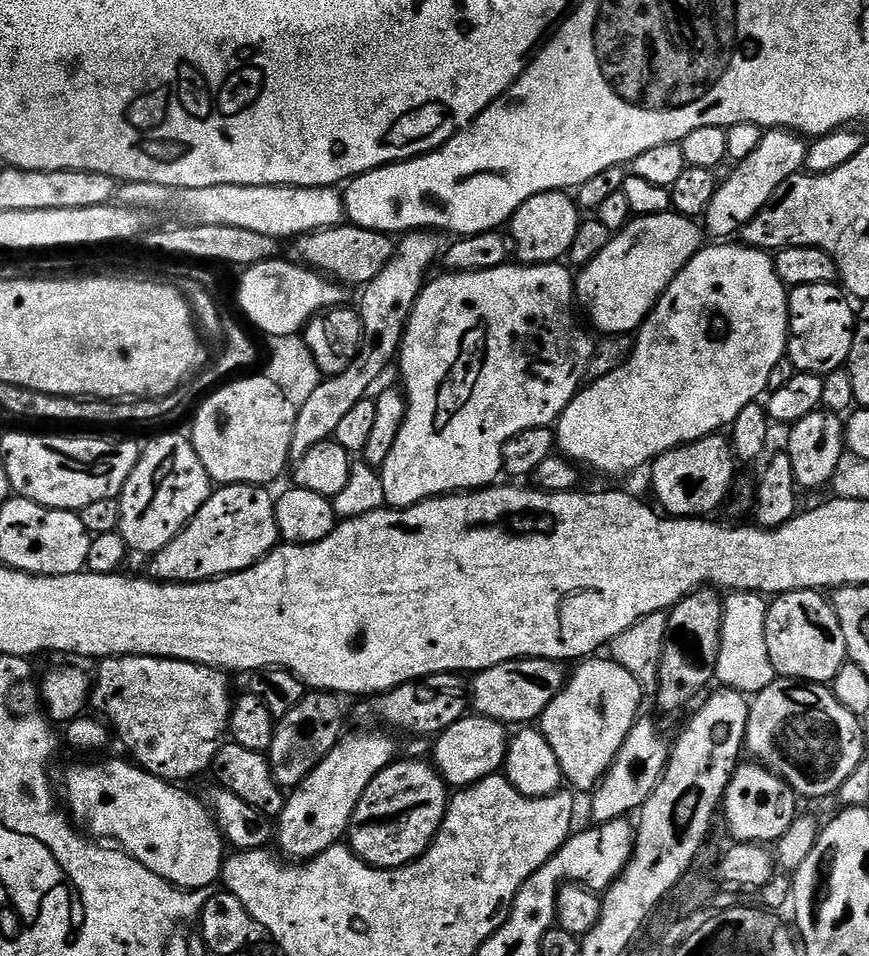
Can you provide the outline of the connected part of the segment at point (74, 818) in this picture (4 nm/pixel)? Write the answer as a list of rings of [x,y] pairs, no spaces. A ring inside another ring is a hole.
[[[108,760],[105,764],[84,764],[81,768],[72,768],[68,772],[68,777],[64,780],[64,792],[68,795],[67,815],[70,817],[71,823],[75,825],[81,833],[91,834],[93,837],[99,838],[104,842],[111,842],[113,845],[119,846],[128,855],[133,856],[138,862],[142,862],[142,866],[146,866],[146,870],[150,870],[154,874],[158,874],[166,883],[172,884],[176,888],[185,890],[208,890],[211,889],[212,883],[220,880],[220,871],[224,869],[224,861],[226,859],[226,841],[220,834],[220,828],[216,825],[211,811],[203,799],[200,800],[196,796],[191,796],[188,792],[183,792],[183,787],[177,786],[175,783],[167,780],[160,780],[154,774],[150,774],[145,768],[137,766],[135,763],[124,760]]]

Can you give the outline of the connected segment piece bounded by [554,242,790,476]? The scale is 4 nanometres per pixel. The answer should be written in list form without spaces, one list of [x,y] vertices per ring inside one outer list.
[[[716,242],[713,243],[716,244],[713,248],[701,247],[696,257],[676,275],[674,282],[670,282],[667,290],[660,295],[660,300],[652,309],[652,313],[640,325],[634,336],[632,352],[624,365],[602,378],[585,383],[566,406],[566,410],[562,410],[560,419],[554,425],[556,446],[573,465],[585,464],[604,476],[628,476],[631,472],[638,471],[643,464],[644,467],[651,465],[656,457],[666,454],[672,448],[680,448],[684,444],[727,429],[745,406],[757,403],[761,399],[760,395],[765,395],[770,382],[770,370],[774,370],[774,366],[778,366],[778,362],[785,359],[788,351],[790,292],[778,278],[773,257],[767,251],[732,243],[736,242]]]

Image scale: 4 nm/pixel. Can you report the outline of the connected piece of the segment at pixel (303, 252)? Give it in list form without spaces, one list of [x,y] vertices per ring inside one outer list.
[[[345,222],[336,228],[327,228],[317,232],[308,232],[305,236],[295,237],[287,245],[286,256],[294,264],[311,268],[321,276],[329,277],[345,286],[369,284],[392,260],[396,253],[397,241],[387,232],[366,230],[351,222]]]

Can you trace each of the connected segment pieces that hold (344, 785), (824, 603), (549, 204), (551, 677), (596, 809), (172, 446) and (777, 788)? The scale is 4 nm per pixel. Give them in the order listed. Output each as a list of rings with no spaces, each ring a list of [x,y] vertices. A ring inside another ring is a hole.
[[[356,730],[353,736],[345,735],[330,754],[302,783],[291,789],[284,809],[274,828],[285,857],[296,862],[313,860],[330,846],[345,839],[348,823],[370,782],[383,768],[393,763],[398,748],[384,730]],[[380,731],[380,732],[372,732]],[[288,855],[288,856],[287,856]]]
[[[810,588],[801,592],[781,592],[769,603],[766,645],[777,677],[789,680],[831,685],[848,660],[846,638],[831,599],[823,591]]]
[[[567,191],[543,192],[518,206],[507,225],[506,232],[510,237],[511,251],[519,263],[555,264],[567,257],[570,242],[574,242],[574,234],[578,234],[580,223],[581,209]]]
[[[511,660],[477,672],[470,680],[470,708],[475,715],[497,720],[505,726],[524,726],[539,721],[566,683],[566,668],[554,660]]]
[[[637,719],[630,734],[626,734],[626,742],[622,742],[614,762],[591,793],[593,825],[625,819],[629,815],[627,812],[635,813],[643,808],[668,766],[669,741],[664,741],[654,721],[644,719]]]
[[[187,435],[160,436],[143,445],[140,460],[118,497],[118,530],[133,553],[162,550],[192,521],[213,491],[214,482],[206,474],[191,439]]]
[[[755,762],[741,763],[730,778],[722,801],[722,820],[728,823],[733,841],[742,844],[772,844],[780,839],[799,813],[793,789],[774,773]]]

